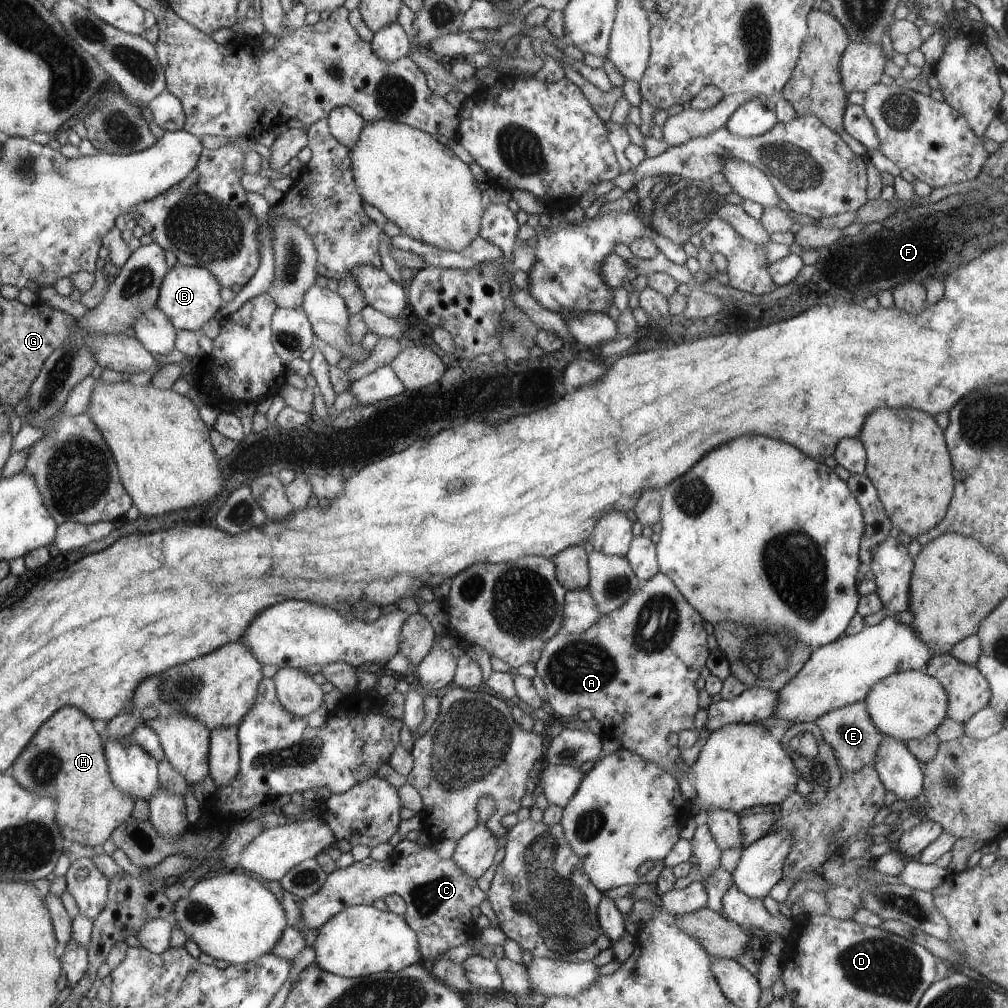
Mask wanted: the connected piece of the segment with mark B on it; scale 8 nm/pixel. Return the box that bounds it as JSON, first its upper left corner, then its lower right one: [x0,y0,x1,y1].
[157,264,222,333]

